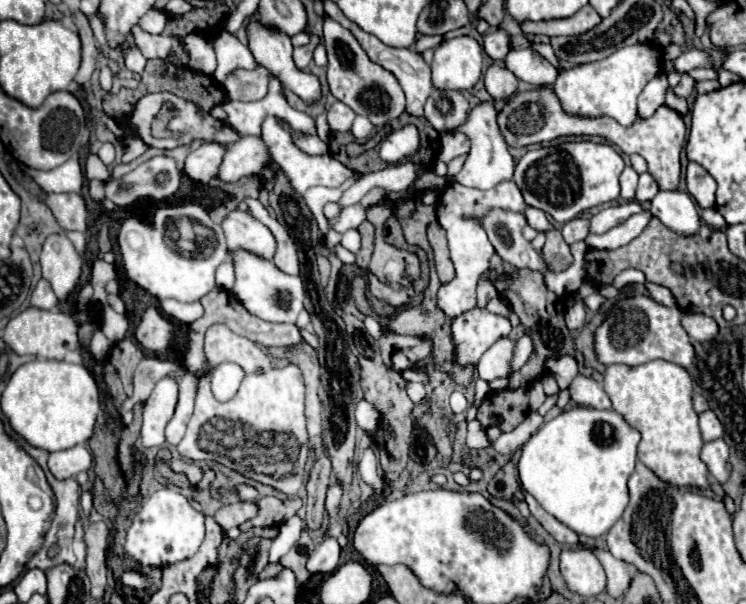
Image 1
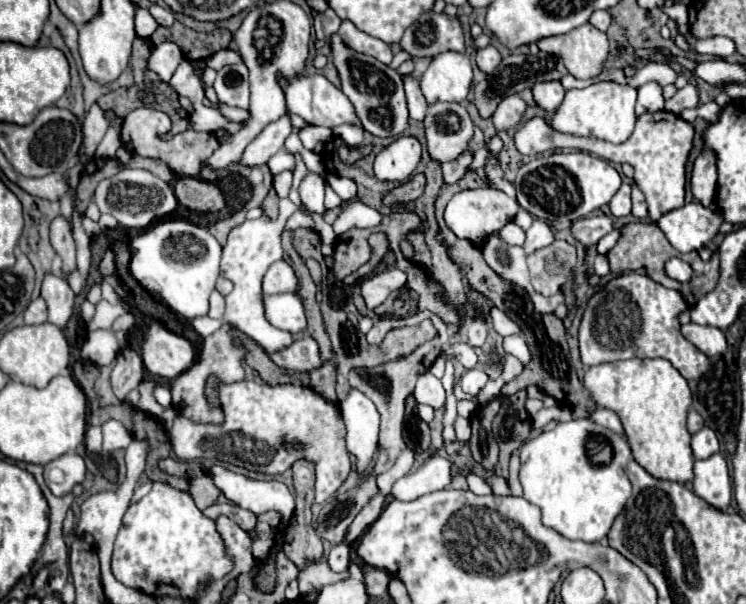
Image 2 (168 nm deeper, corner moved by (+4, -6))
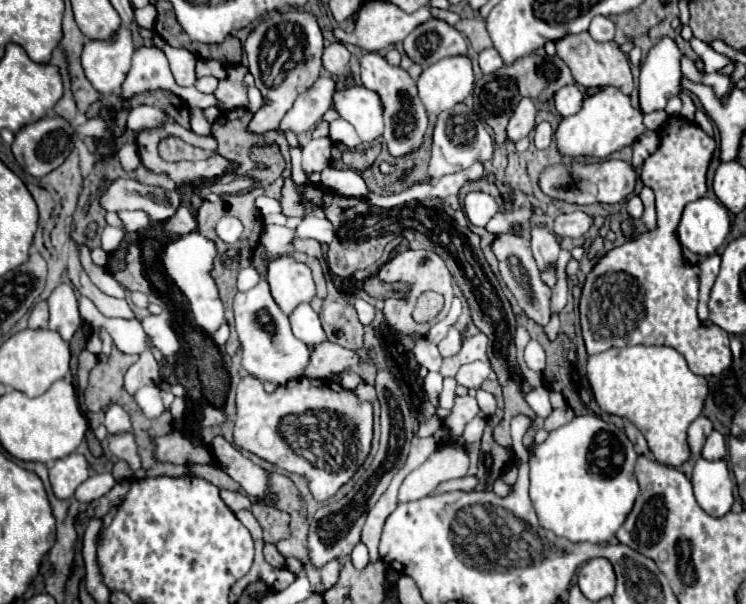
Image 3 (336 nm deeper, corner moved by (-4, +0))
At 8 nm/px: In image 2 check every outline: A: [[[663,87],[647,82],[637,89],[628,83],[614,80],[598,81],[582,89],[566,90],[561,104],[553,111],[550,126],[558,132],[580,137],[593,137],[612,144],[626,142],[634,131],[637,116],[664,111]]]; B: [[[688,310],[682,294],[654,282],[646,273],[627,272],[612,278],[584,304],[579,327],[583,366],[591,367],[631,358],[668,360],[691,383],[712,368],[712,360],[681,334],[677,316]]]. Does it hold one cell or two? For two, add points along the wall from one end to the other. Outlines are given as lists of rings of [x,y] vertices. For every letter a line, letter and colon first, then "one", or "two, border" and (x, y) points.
A: two, border (637, 89), (634, 102), (634, 112), (637, 115)
B: one

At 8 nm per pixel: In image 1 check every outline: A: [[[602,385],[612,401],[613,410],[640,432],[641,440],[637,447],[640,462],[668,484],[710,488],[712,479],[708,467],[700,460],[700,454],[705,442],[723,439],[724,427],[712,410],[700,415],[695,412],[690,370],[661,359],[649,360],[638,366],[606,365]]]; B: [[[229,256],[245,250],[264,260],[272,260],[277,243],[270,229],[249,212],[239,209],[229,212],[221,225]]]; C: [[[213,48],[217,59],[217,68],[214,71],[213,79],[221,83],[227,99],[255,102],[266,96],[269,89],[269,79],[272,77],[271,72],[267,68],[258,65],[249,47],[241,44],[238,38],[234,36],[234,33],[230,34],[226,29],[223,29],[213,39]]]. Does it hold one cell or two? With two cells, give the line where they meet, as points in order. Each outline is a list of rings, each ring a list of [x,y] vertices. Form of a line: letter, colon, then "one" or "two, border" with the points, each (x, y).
A: two, border (699, 415), (699, 434), (704, 442)
B: one
C: two, border (257, 64), (253, 69), (241, 67), (234, 69), (220, 82)

